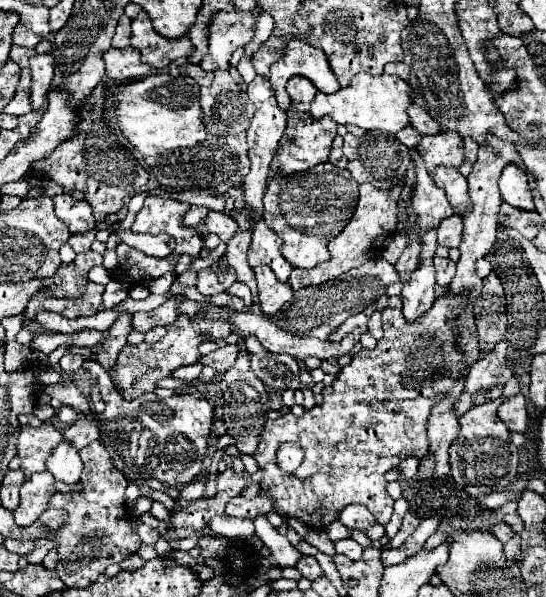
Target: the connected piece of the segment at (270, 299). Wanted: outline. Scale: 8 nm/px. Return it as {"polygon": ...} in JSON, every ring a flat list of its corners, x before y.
{"polygon":[[258,265,254,269,256,283,258,283,258,297,260,297,260,309,266,315,274,315,280,311,280,307,292,299,292,287,290,283,280,283,274,275,274,271,266,265]]}

